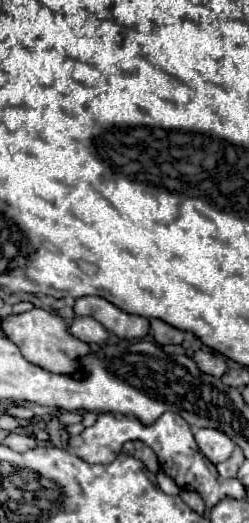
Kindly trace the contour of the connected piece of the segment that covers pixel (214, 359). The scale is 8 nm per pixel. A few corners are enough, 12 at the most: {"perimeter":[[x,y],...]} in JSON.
{"perimeter":[[194,352],[198,368],[212,376],[222,376],[226,362],[220,354]]}

